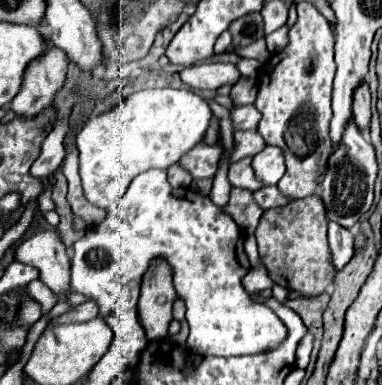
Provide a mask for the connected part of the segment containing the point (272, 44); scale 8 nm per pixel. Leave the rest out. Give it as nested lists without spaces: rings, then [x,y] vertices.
[[[284,24],[284,28],[278,28],[278,30],[274,30],[274,34],[266,36],[266,44],[268,44],[268,50],[272,54],[280,52],[280,48],[286,46],[286,42],[288,42],[288,30],[290,30],[288,24]]]

